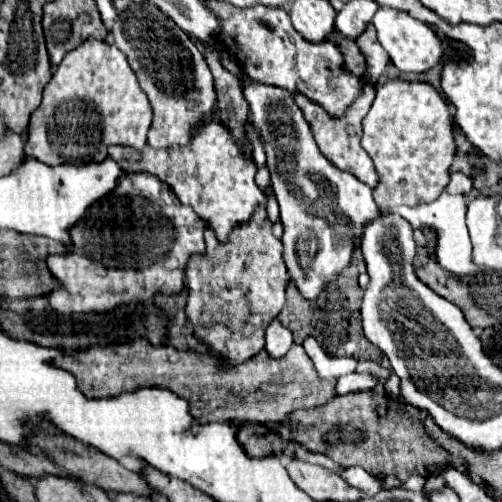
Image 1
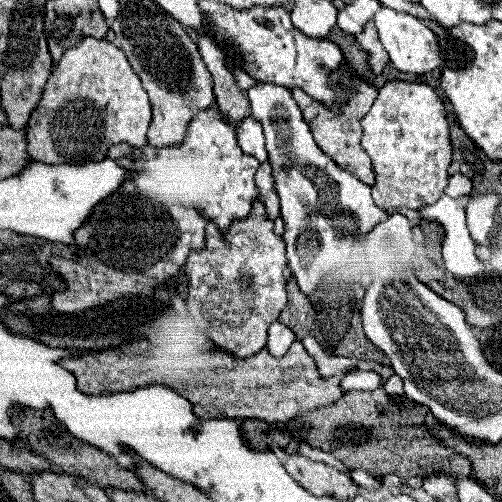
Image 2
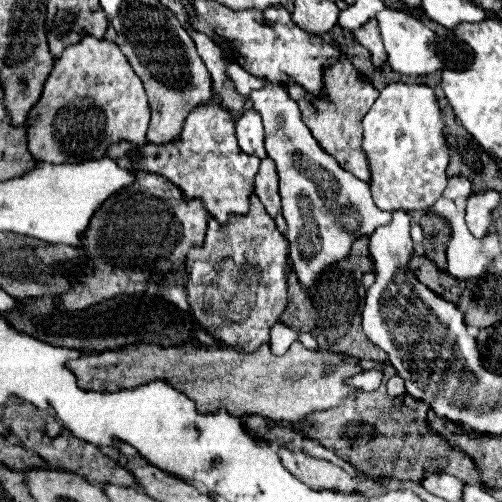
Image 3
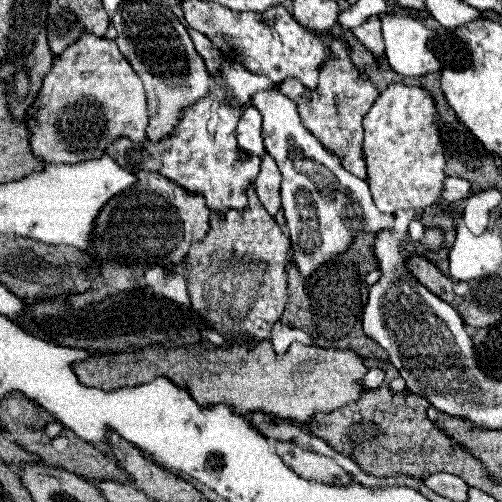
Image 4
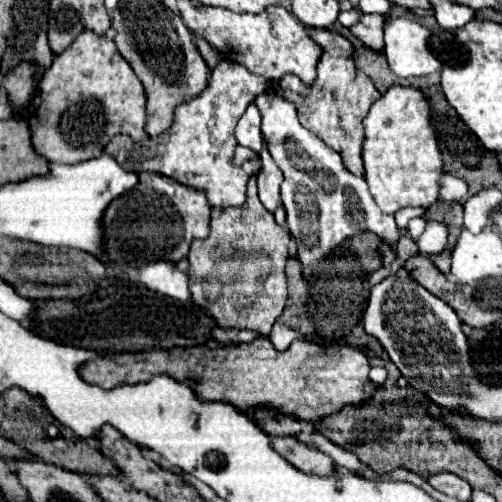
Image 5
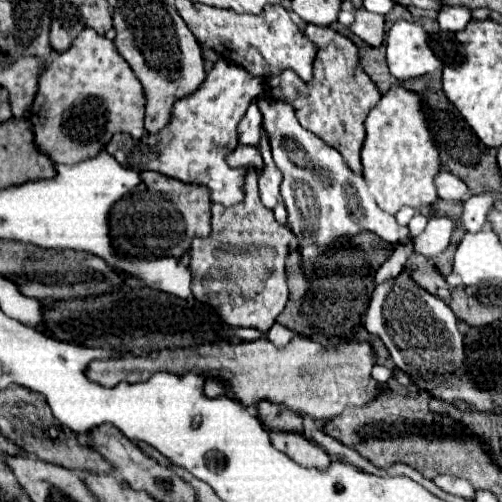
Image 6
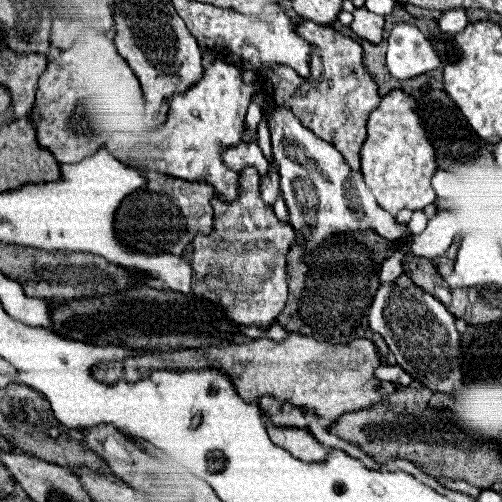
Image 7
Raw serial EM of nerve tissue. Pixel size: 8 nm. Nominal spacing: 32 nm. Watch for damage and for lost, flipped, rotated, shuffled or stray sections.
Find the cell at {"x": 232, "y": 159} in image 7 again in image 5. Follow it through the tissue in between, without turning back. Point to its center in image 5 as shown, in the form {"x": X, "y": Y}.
{"x": 243, "y": 154}

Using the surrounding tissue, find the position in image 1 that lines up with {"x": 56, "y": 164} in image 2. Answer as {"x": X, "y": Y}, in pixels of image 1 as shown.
{"x": 56, "y": 164}

